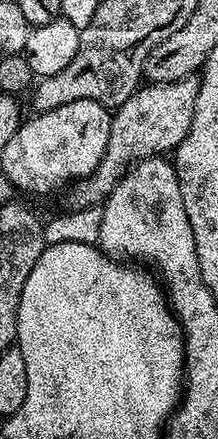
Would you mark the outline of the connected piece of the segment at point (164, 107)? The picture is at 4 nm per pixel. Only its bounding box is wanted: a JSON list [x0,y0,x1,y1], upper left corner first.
[67,75,200,209]

